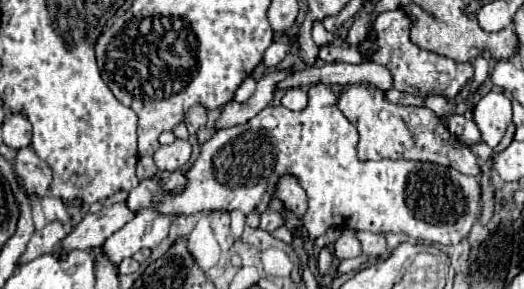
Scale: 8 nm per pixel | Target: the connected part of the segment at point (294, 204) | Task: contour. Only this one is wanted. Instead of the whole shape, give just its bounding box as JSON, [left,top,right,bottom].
[277,176,307,220]

